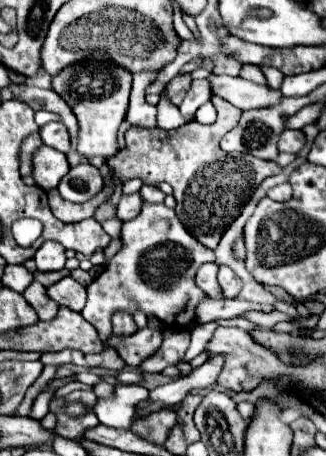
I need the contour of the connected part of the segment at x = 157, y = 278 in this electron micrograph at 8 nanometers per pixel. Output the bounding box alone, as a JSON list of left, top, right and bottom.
[81,201,215,343]

